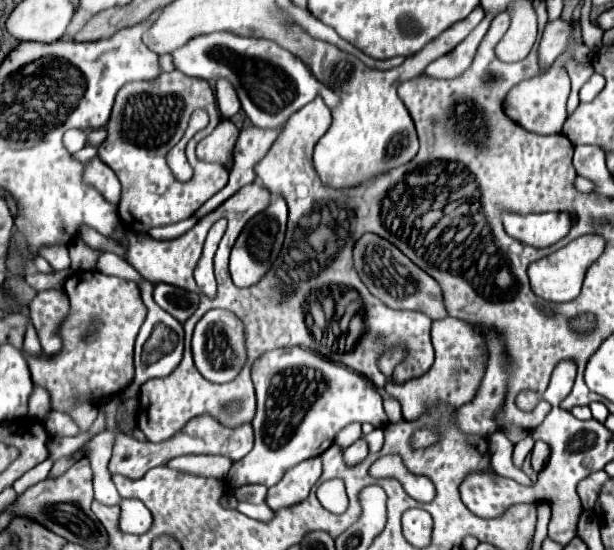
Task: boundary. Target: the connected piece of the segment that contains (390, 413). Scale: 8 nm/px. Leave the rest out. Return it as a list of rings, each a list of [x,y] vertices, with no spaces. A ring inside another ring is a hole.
[[[385,395],[383,405],[385,405],[385,413],[387,413],[387,417],[389,417],[389,421],[391,421],[391,423],[399,423],[399,421],[403,421],[401,407],[399,407],[399,403],[397,403],[393,397]]]

